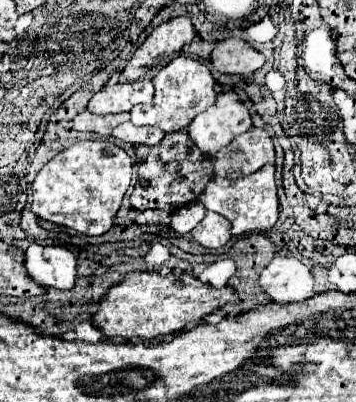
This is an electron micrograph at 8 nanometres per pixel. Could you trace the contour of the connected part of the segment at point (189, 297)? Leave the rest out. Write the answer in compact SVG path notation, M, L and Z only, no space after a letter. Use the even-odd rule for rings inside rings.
M131 272L123 282L111 286L105 298L99 302L93 314L93 326L103 332L105 338L143 338L153 340L167 334L181 332L191 322L201 322L205 314L211 314L225 304L235 304L239 298L233 288L213 288L201 284L191 274L159 274L159 272Z

